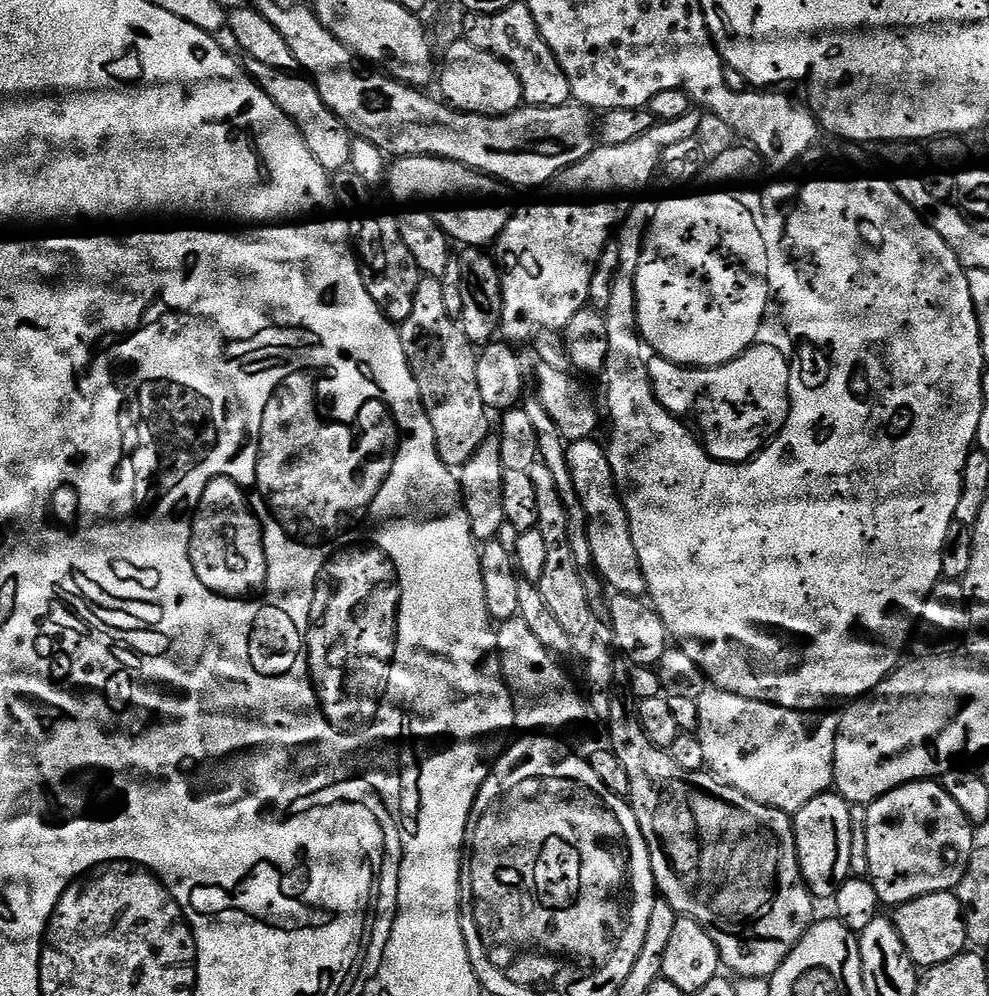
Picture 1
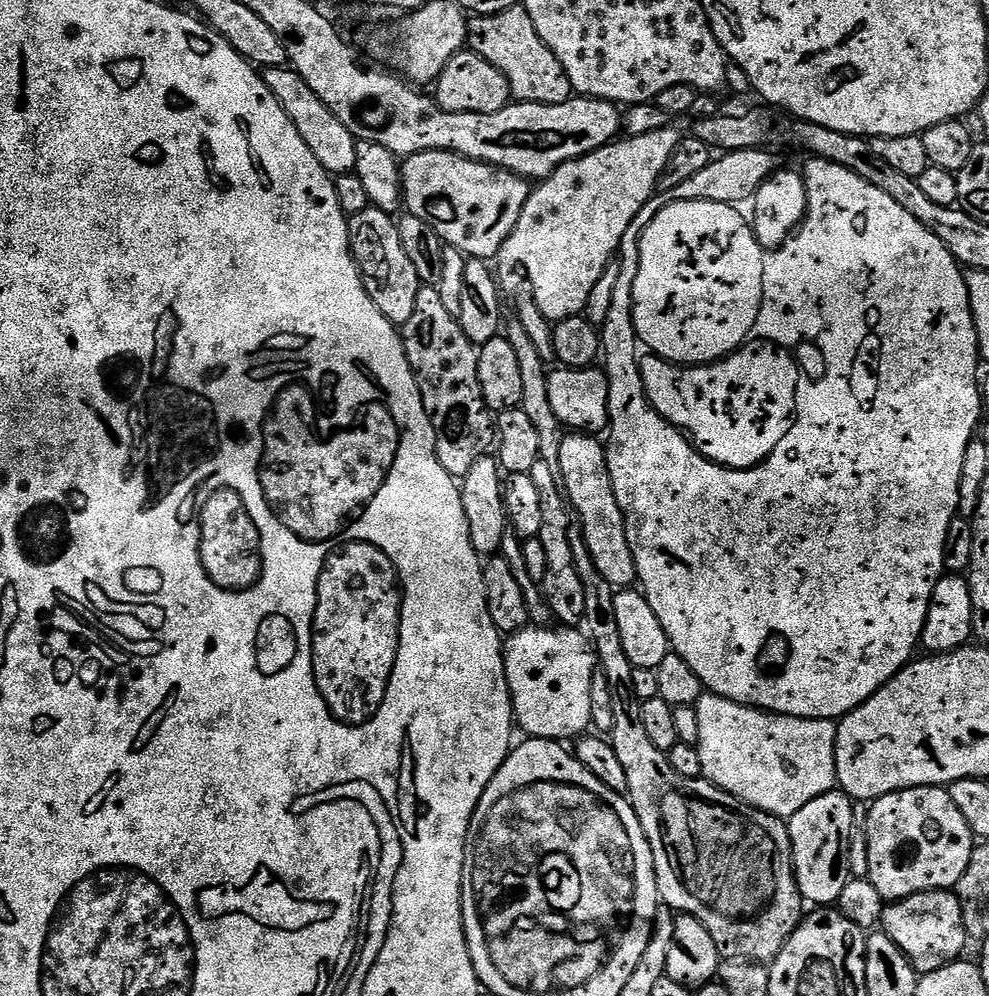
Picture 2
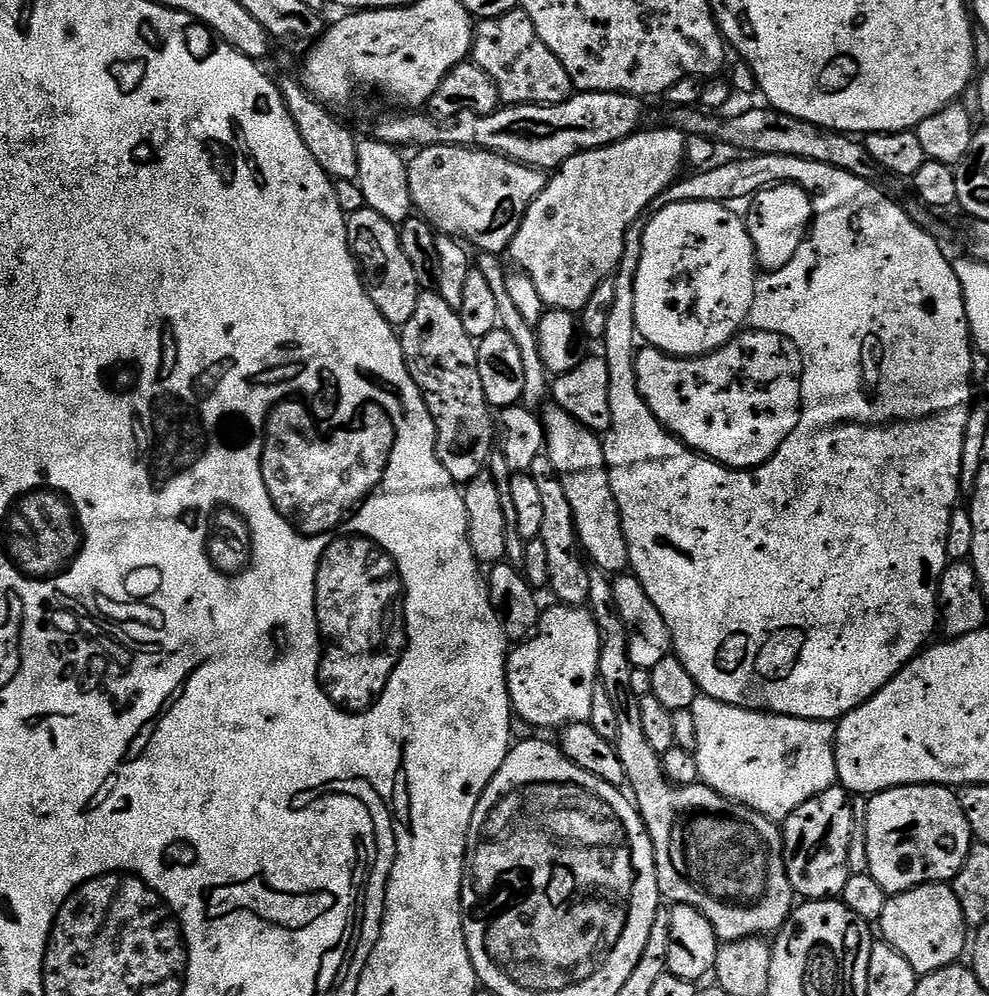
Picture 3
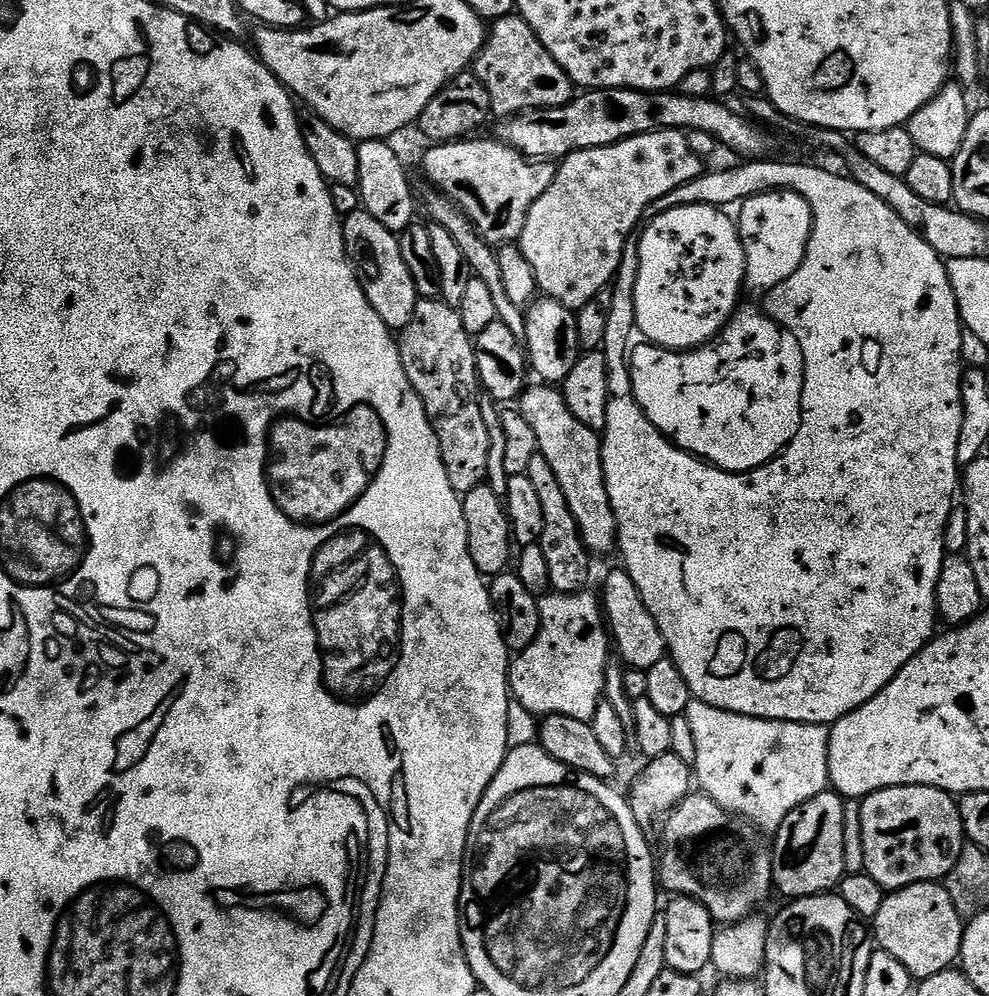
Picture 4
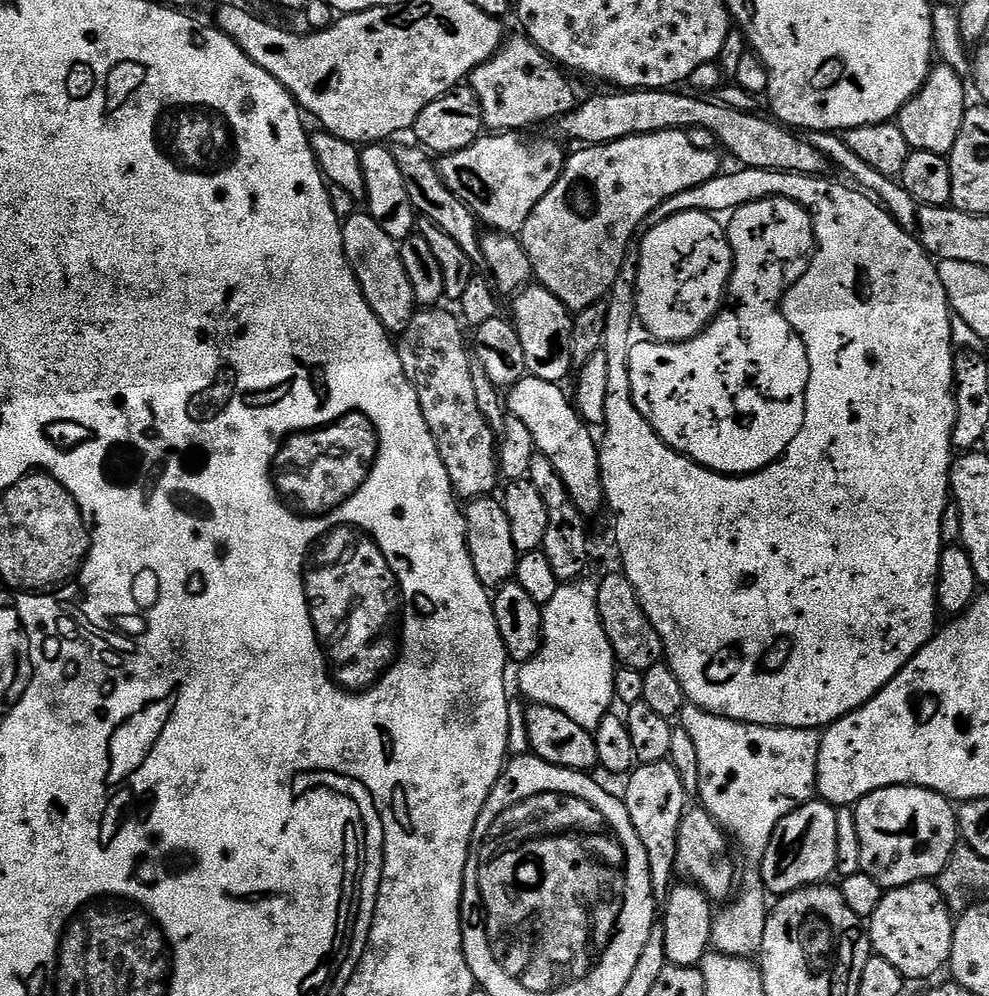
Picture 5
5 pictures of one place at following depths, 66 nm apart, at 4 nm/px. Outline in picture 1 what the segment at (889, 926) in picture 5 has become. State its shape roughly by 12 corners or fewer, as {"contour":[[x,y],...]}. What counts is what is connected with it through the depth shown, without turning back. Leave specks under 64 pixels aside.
{"contour":[[955,891],[935,892],[891,913],[917,969],[969,947]]}

